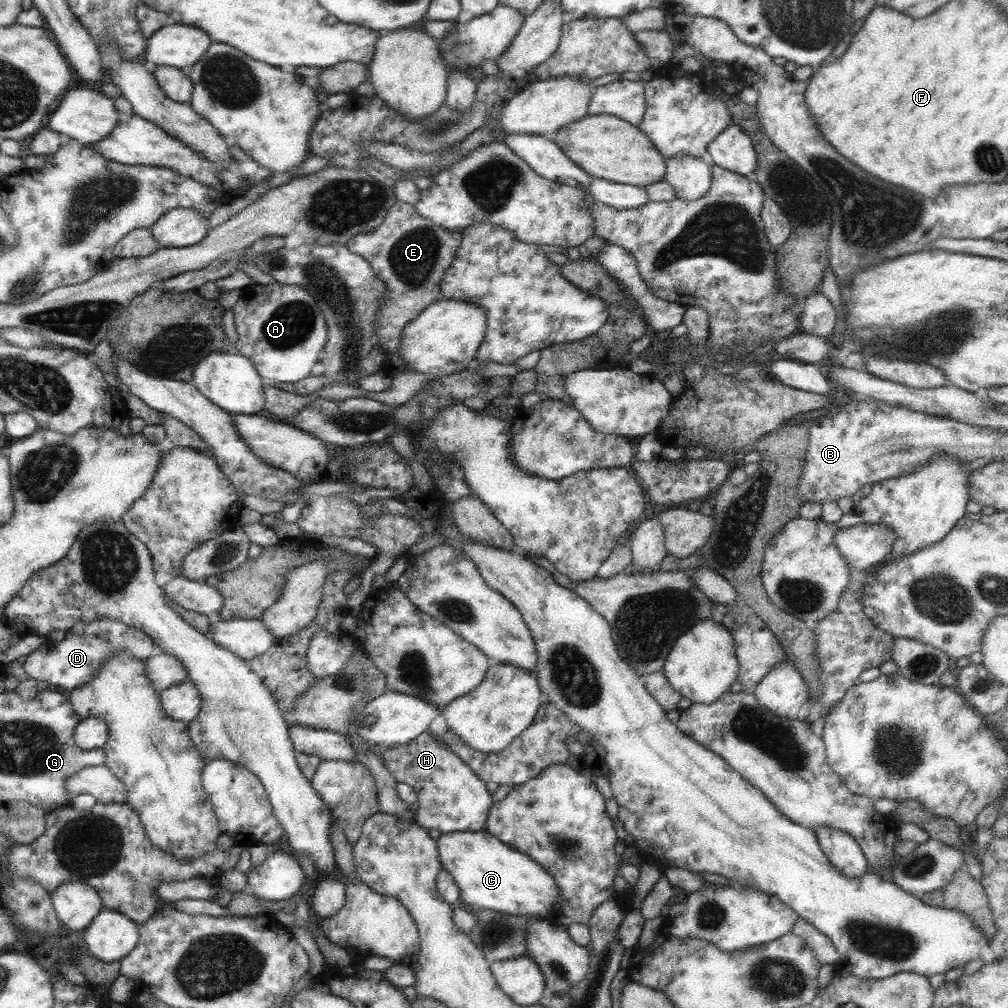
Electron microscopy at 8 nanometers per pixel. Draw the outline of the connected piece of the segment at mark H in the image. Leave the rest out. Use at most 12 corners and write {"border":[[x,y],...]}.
{"border":[[430,730],[380,749],[426,830],[484,831],[486,784]]}

